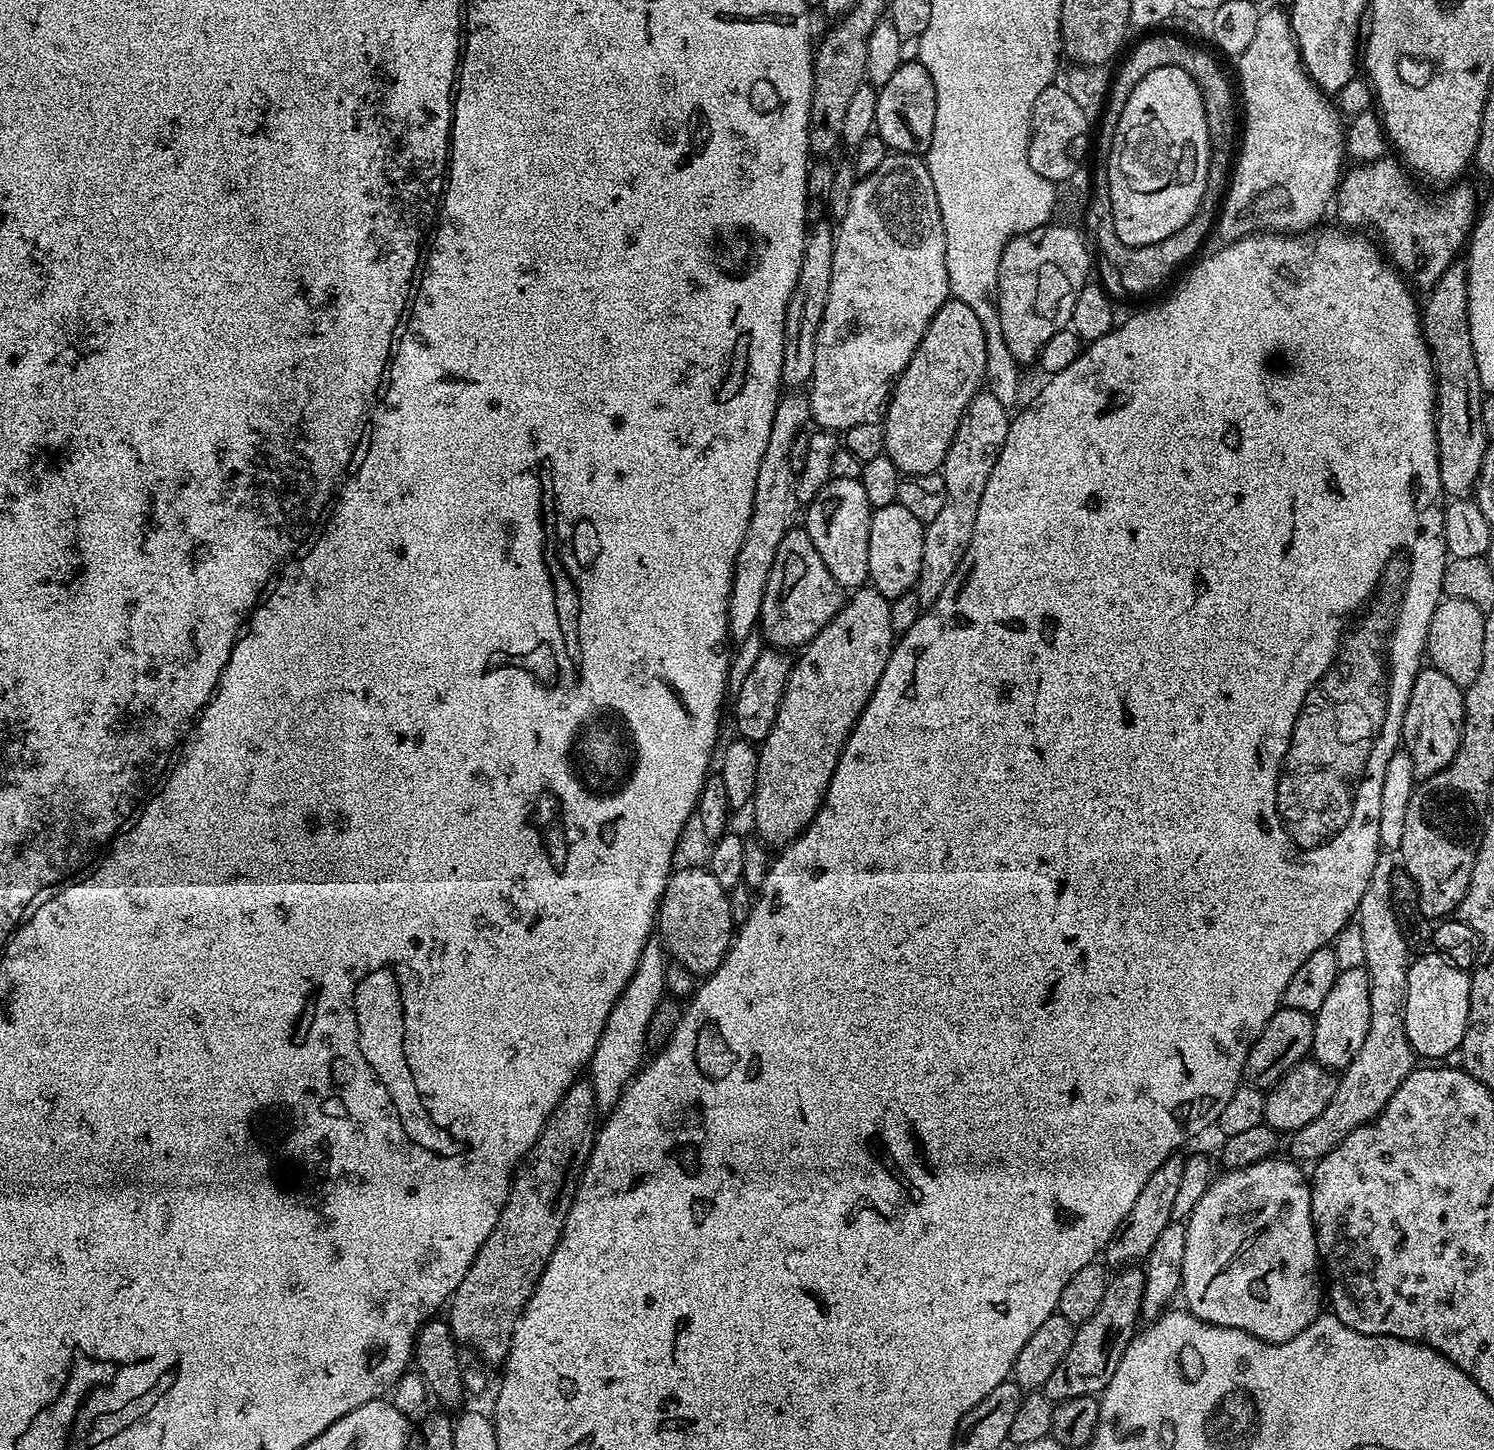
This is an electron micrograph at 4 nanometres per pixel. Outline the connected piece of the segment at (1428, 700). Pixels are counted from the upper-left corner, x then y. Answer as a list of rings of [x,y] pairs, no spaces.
[[[1431,666],[1421,667],[1416,674],[1416,681],[1410,690],[1408,705],[1404,711],[1404,721],[1400,727],[1403,751],[1407,752],[1413,763],[1413,774],[1420,780],[1429,780],[1438,774],[1458,754],[1460,739],[1464,733],[1464,689],[1460,688],[1446,674],[1442,674]]]

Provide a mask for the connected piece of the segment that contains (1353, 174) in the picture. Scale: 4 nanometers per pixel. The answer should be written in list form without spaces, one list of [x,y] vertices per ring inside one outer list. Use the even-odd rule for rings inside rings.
[[[1385,154],[1380,157],[1379,160],[1370,161],[1368,163],[1361,163],[1359,166],[1352,167],[1354,168],[1350,169],[1351,167],[1349,167],[1347,171],[1341,175],[1340,182],[1334,197],[1335,208],[1337,207],[1336,216],[1341,220],[1339,223],[1348,230],[1360,230],[1363,229],[1360,228],[1363,226],[1363,224],[1373,224],[1373,226],[1376,227],[1378,231],[1380,231],[1381,241],[1379,240],[1379,243],[1382,245],[1383,251],[1386,253],[1387,259],[1390,261],[1392,267],[1403,273],[1403,275],[1407,277],[1407,279],[1411,281],[1411,283],[1415,285],[1417,289],[1419,289],[1418,287],[1424,288],[1423,290],[1432,289],[1433,286],[1438,282],[1438,278],[1442,278],[1442,274],[1445,272],[1445,270],[1448,269],[1448,267],[1457,259],[1457,257],[1459,257],[1456,255],[1458,255],[1459,252],[1461,255],[1462,249],[1469,243],[1472,229],[1478,219],[1478,200],[1476,204],[1475,190],[1472,189],[1470,185],[1464,184],[1465,182],[1456,182],[1453,183],[1447,190],[1441,191],[1444,192],[1441,194],[1441,196],[1436,196],[1433,198],[1433,200],[1424,201],[1423,194],[1420,193],[1414,185],[1412,185],[1413,177],[1406,171],[1405,165],[1401,163],[1399,159],[1393,158],[1391,155]]]

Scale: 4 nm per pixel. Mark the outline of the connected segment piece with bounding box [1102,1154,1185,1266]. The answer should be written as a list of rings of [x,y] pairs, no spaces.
[[[1173,1154],[1164,1159],[1162,1166],[1158,1166],[1154,1174],[1150,1174],[1138,1198],[1134,1198],[1134,1206],[1130,1206],[1130,1214],[1126,1214],[1115,1236],[1112,1236],[1108,1245],[1104,1247],[1102,1256],[1109,1265],[1112,1263],[1116,1264],[1115,1266],[1132,1266],[1143,1261],[1150,1254],[1154,1242],[1158,1242],[1158,1234],[1162,1234],[1162,1230],[1166,1230],[1168,1225],[1173,1223],[1172,1203],[1174,1194],[1178,1194],[1178,1182],[1182,1182],[1184,1161],[1183,1155]]]

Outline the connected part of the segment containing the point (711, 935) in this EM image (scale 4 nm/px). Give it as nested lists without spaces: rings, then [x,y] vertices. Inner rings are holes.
[[[707,867],[684,868],[668,877],[658,913],[658,936],[665,953],[696,978],[707,978],[718,970],[734,939],[729,889],[723,888]]]

